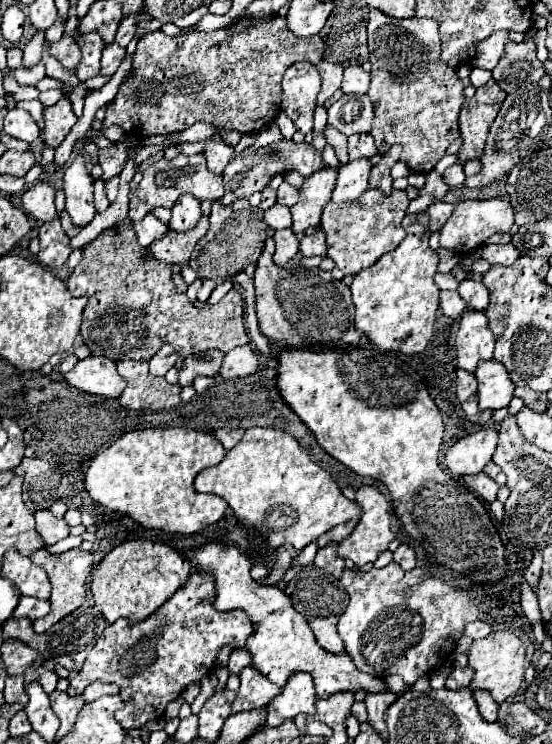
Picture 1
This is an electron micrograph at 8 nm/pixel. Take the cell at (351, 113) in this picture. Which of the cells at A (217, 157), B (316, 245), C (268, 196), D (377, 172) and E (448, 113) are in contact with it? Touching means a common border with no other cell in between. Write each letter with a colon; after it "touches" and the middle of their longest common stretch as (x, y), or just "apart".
A: apart
B: apart
C: apart
D: apart
E: touches (373, 111)

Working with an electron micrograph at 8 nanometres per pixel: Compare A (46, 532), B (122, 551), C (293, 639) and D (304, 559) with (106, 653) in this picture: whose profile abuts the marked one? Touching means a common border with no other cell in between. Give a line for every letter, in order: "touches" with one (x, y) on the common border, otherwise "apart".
A: apart
B: touches (155, 610)
C: touches (225, 610)
D: apart

